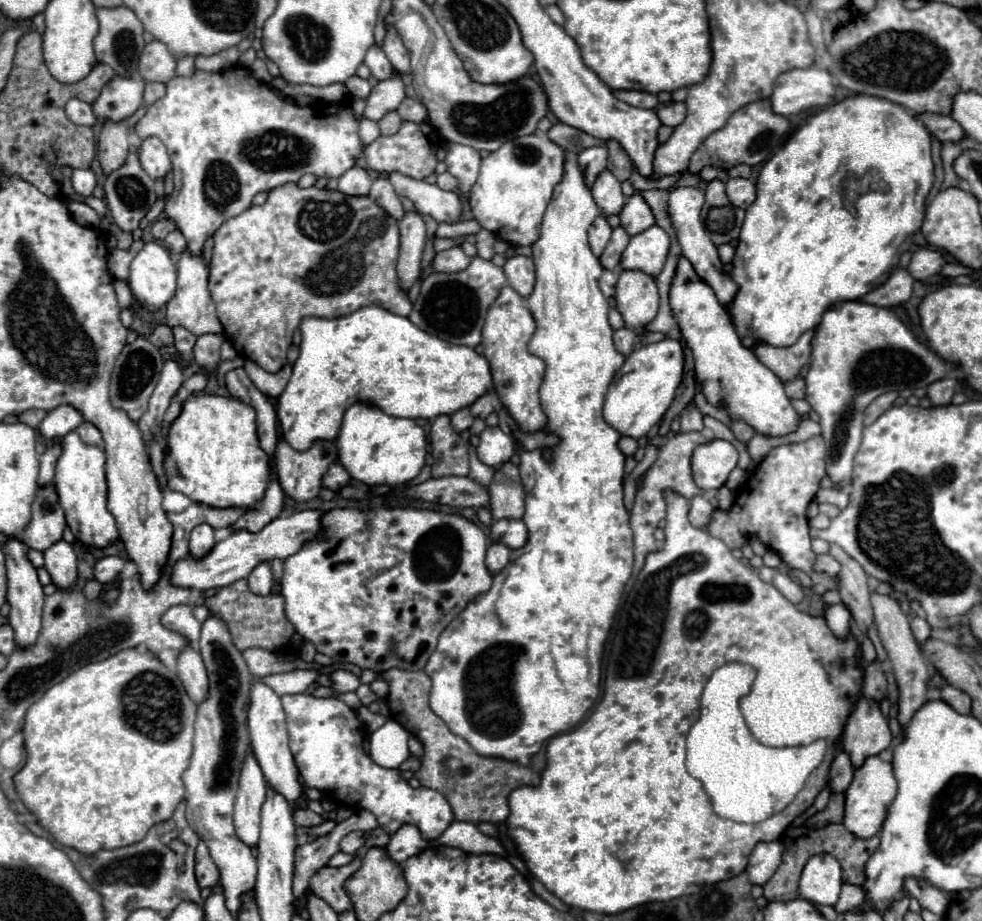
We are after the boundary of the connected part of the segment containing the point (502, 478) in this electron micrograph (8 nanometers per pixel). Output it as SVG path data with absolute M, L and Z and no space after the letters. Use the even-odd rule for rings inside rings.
M504 463L490 487L490 513L494 521L500 519L522 519L524 515L524 489L518 475L518 467Z

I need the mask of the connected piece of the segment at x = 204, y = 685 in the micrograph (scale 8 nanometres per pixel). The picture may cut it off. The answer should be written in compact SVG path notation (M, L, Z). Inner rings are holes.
M186 647L178 657L178 677L192 701L200 705L208 699L208 675L200 653L194 647Z

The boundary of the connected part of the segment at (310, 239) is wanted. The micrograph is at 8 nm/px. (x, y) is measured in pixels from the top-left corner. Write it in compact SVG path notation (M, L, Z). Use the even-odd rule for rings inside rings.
M294 183L276 187L270 191L268 201L260 207L250 207L248 211L240 213L238 217L222 223L222 227L214 233L214 249L212 249L212 259L210 259L210 295L216 303L218 319L224 327L224 333L228 341L236 347L240 357L250 359L258 363L264 371L268 373L278 373L286 365L286 351L292 343L292 335L300 321L304 317L324 317L324 319L334 319L334 317L344 317L348 313L354 313L356 309L362 309L364 305L380 305L382 309L388 309L390 313L396 315L408 315L412 309L412 303L408 301L406 291L398 287L396 279L396 259L398 259L398 225L384 209L380 209L370 197L348 197L338 191L328 191L328 189L300 189Z

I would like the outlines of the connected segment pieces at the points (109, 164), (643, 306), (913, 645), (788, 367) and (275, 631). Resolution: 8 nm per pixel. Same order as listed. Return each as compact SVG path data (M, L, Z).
M140 107L132 117L126 121L114 123L114 121L104 121L104 129L98 139L98 151L96 157L100 161L100 167L104 175L116 171L128 155L128 127L138 123L146 113L146 107Z
M622 271L616 285L618 311L628 329L644 329L658 313L658 289L642 271Z
M872 591L872 607L874 607L874 623L880 635L880 641L888 653L888 659L894 667L894 675L898 681L898 689L900 689L900 699L898 699L898 719L902 725L906 725L912 715L924 705L926 701L926 681L930 677L928 667L924 663L924 655L920 645L914 639L914 633L910 629L910 617L906 613L902 613L900 605L896 599L892 599L890 595L880 595L876 591Z
M806 331L794 345L790 347L774 347L768 343L756 343L752 347L754 355L760 363L772 369L782 381L796 379L798 371L810 361L810 339L814 331Z
M240 579L228 587L222 587L216 591L216 595L206 599L206 607L214 617L220 617L232 635L232 643L236 649L246 651L250 647L262 647L268 651L280 651L286 649L290 643L290 635L294 633L292 623L284 615L284 599L282 595L266 595L258 597L250 593L246 579Z

